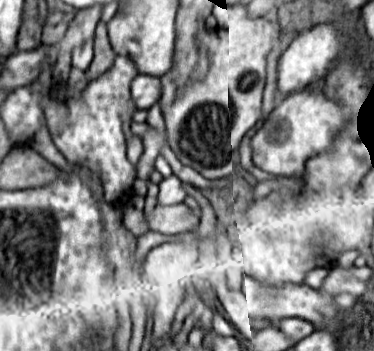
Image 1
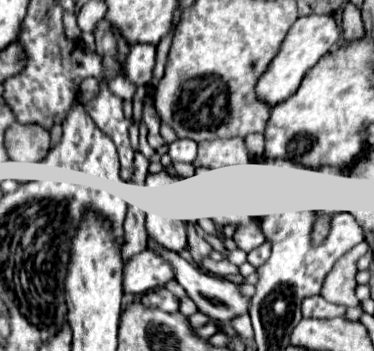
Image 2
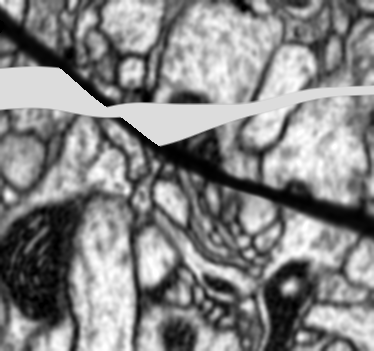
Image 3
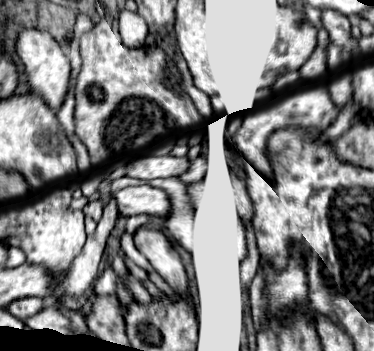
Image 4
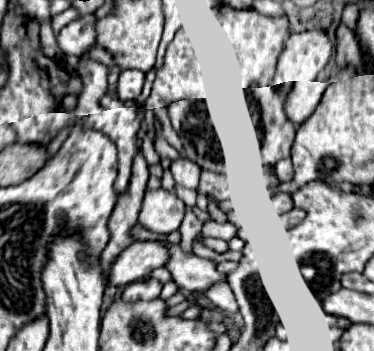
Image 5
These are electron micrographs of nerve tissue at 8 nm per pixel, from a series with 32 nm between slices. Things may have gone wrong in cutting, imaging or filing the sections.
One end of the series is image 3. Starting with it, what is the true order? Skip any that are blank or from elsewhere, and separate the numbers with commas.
3, 2, 5, 4, 1

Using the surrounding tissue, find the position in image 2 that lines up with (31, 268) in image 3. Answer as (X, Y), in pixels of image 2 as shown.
(31, 267)

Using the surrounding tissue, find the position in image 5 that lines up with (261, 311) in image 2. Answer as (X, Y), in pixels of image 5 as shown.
(246, 285)

